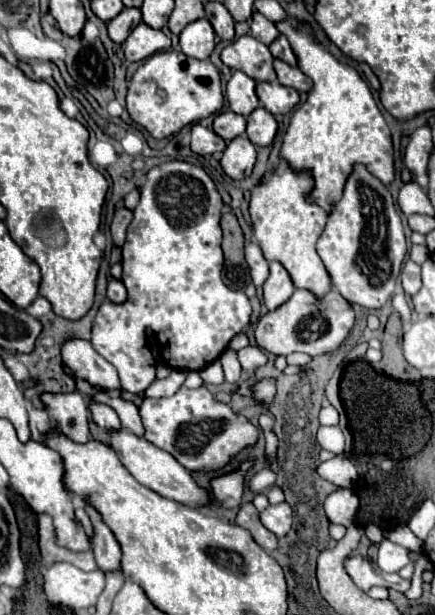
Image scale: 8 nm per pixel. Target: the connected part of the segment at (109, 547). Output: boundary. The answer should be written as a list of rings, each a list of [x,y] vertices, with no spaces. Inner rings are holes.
[[[85,505],[85,511],[89,513],[89,519],[93,521],[93,555],[99,565],[99,571],[103,573],[119,571],[121,547],[117,545],[113,531],[101,521],[101,513],[97,513],[97,509],[89,509],[89,505]]]

